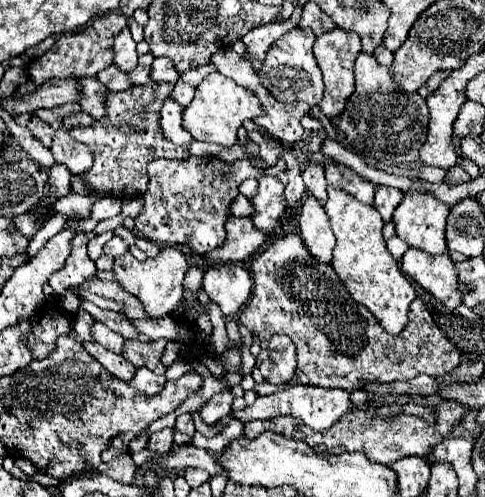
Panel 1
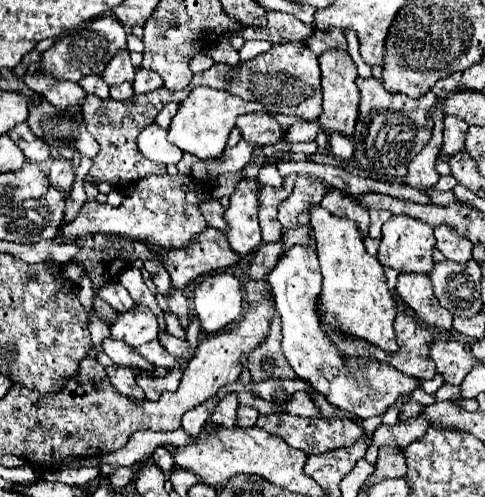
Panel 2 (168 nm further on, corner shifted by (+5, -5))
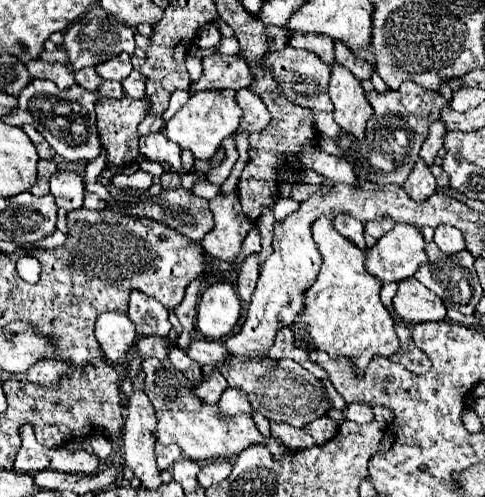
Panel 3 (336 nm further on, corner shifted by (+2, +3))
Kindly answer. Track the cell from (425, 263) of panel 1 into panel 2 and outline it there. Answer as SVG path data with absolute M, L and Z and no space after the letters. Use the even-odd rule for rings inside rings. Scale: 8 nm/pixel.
M400 274L396 294L400 300L414 312L416 318L420 318L424 324L436 328L436 330L450 330L452 328L452 316L448 310L444 310L434 292L432 282L428 276L422 274Z

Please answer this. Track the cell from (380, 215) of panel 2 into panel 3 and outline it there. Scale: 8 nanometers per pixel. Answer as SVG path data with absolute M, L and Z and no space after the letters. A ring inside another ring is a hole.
M385 216L385 218L381 218L381 220L373 220L373 222L365 224L365 232L371 234L373 238L381 238L381 236L383 236L385 232L389 232L393 226L395 226L393 218Z

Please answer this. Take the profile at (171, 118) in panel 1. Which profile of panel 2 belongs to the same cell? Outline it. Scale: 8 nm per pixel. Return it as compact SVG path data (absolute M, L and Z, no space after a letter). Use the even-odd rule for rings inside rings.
M150 124L140 136L138 136L138 148L142 152L144 158L152 160L152 162L158 162L158 164L176 164L180 162L182 158L182 150L176 148L174 144L168 142L166 138L166 130L156 126L156 124Z

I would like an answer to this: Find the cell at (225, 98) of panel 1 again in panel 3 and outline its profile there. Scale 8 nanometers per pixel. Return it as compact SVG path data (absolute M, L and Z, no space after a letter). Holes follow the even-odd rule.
M203 90L195 92L189 102L167 122L165 136L177 142L181 148L189 148L195 158L209 160L217 146L239 128L241 108L235 100L233 90Z

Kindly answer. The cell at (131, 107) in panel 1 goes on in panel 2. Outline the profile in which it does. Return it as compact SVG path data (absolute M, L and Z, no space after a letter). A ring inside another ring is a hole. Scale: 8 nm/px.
M161 87L150 94L140 94L140 96L132 96L130 100L124 102L116 102L116 100L100 100L98 96L88 94L84 98L84 106L82 106L82 114L84 114L84 122L88 132L96 138L96 142L100 144L100 152L94 158L94 164L90 168L90 178L100 184L100 182L108 182L112 184L116 190L124 190L139 179L146 176L147 173L158 175L158 164L144 158L137 146L138 134L150 126L154 122L154 116L160 112L160 108L166 102L182 102L188 96L188 90L182 92L172 92Z

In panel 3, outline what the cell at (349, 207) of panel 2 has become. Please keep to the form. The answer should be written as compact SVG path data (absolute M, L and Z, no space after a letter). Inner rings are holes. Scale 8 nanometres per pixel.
M337 214L335 216L335 228L343 236L347 236L349 240L353 240L357 246L365 248L365 240L363 240L363 228L365 228L365 224L361 220L355 220L349 214Z

